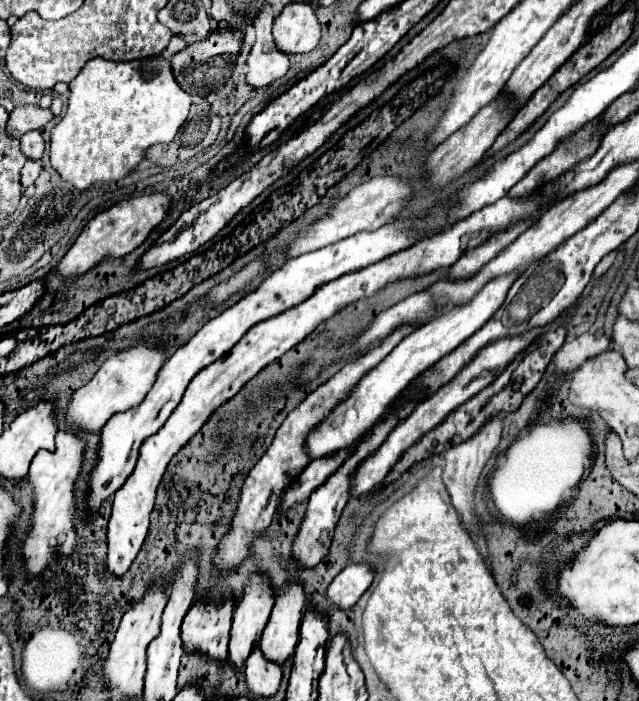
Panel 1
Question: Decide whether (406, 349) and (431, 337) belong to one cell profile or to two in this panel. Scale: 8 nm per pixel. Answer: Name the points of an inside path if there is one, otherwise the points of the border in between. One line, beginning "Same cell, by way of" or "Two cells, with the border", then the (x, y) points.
Same cell, by way of (419, 344)

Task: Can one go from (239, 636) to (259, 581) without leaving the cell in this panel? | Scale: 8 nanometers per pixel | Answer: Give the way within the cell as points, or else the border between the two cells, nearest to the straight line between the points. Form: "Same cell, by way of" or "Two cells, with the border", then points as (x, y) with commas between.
Same cell, by way of (249, 609)

